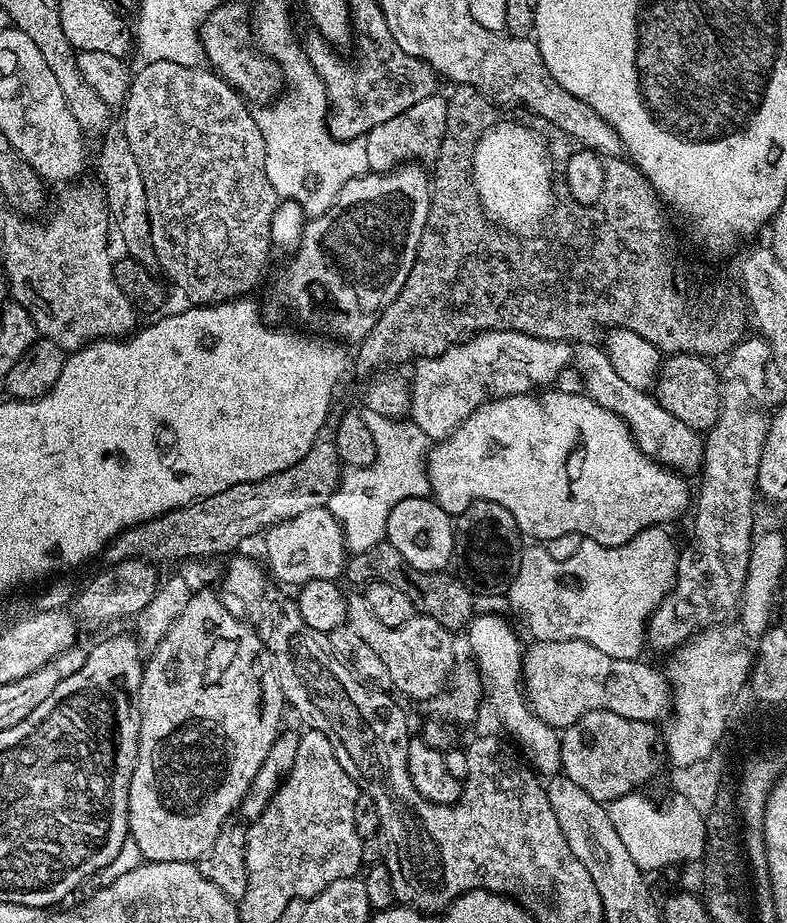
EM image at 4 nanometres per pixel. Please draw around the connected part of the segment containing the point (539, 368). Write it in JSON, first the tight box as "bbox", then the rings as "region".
{"bbox":[410,328,574,442],"region":[[[496,328],[493,330],[493,332],[480,332],[477,334],[477,336],[472,336],[468,341],[466,340],[467,339],[465,339],[463,342],[457,342],[453,344],[450,349],[450,354],[435,357],[434,363],[432,363],[431,366],[424,371],[424,379],[422,381],[421,391],[415,396],[414,401],[410,404],[411,423],[415,424],[421,432],[427,434],[429,441],[439,442],[442,440],[447,440],[448,435],[452,433],[454,429],[459,428],[461,422],[466,419],[467,416],[469,416],[469,414],[473,412],[479,404],[487,404],[489,400],[497,396],[517,396],[523,392],[531,393],[533,390],[540,390],[545,386],[551,385],[548,383],[550,383],[551,380],[558,379],[560,376],[560,371],[562,371],[567,364],[569,367],[574,360],[573,349],[569,347],[567,343],[558,340],[543,340],[542,338],[534,338],[531,331],[528,330],[525,330],[525,332],[511,332],[511,330],[508,328]]]}

